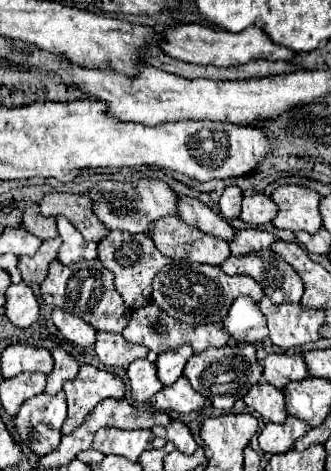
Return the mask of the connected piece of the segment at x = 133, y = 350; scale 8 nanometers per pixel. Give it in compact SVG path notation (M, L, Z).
M96 332L94 350L104 366L110 368L128 368L130 362L138 358L146 358L148 350L138 344L128 344L122 334Z

